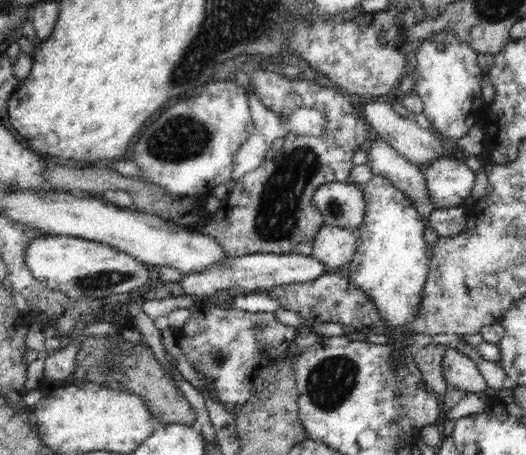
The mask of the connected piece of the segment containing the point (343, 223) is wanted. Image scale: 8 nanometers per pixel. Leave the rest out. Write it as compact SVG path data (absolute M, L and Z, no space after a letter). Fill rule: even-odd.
M349 182L321 186L314 194L314 205L323 214L323 225L356 230L366 211L361 187Z

